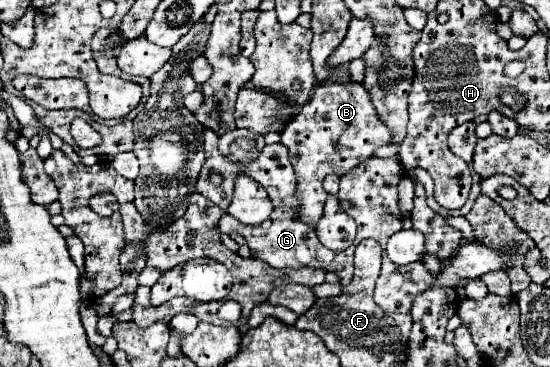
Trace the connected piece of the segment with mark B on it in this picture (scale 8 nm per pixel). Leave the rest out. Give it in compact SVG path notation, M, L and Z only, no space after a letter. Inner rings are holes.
M324 82L314 88L308 104L304 104L292 124L284 128L280 142L290 150L290 162L296 174L294 198L300 202L298 220L316 228L328 196L322 188L324 176L344 176L348 170L372 158L378 146L392 142L392 132L384 120L380 120L368 90L362 88L362 84Z

